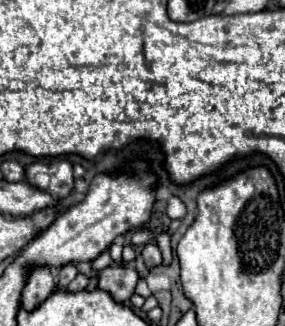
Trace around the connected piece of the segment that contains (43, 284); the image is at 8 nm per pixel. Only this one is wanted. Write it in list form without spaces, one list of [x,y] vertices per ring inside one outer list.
[[[36,264],[30,270],[32,272],[28,272],[26,284],[24,284],[24,290],[22,290],[22,306],[26,310],[36,308],[54,290],[54,280],[52,280],[52,274],[46,266]]]

